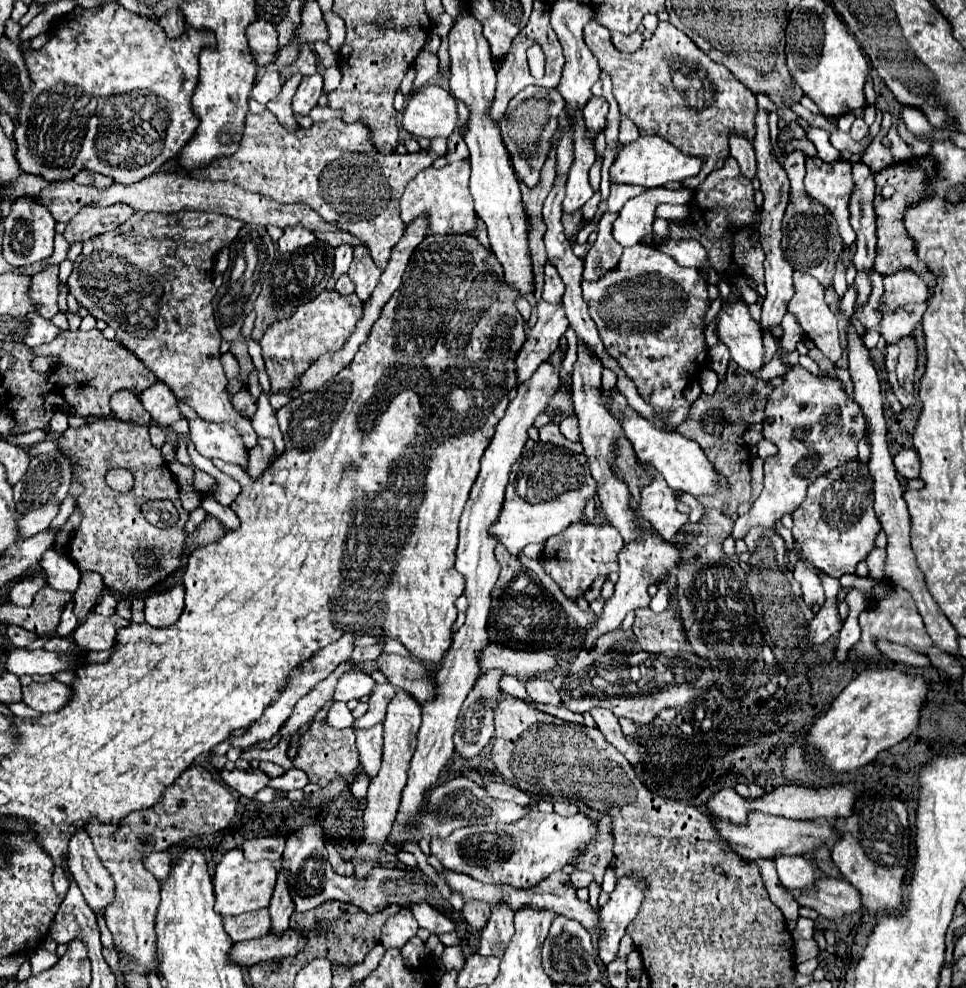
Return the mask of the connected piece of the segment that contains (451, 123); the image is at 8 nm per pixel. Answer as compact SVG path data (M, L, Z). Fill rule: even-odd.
M426 84L422 92L410 94L402 112L402 126L414 138L448 138L458 126L456 98L436 84Z

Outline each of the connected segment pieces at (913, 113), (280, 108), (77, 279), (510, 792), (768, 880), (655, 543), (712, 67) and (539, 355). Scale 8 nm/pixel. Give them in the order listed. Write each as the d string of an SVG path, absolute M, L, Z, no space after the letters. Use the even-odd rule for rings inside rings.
M902 106L902 112L900 112L906 128L916 136L930 136L934 132L934 126L928 122L928 118L924 116L924 112L916 106Z
M302 74L290 76L290 78L284 82L282 92L280 92L272 102L266 104L268 110L274 112L276 118L280 118L280 122L282 122L288 130L294 130L294 126L296 126L294 114L292 114L292 98L294 98L294 92L296 92L300 80L302 80Z
M184 210L163 214L136 212L128 222L112 232L98 234L84 242L82 254L74 262L74 270L68 278L70 294L84 306L94 318L106 320L116 330L118 342L128 346L146 368L150 368L158 380L166 382L178 398L196 410L196 414L208 422L224 422L238 430L246 448L258 444L258 434L252 428L252 420L242 416L230 400L226 390L228 378L220 364L220 342L212 298L216 288L212 284L214 262L218 250L230 246L244 224L222 214Z
M488 782L488 784L484 784L484 790L486 790L492 798L496 798L496 800L512 800L512 802L522 804L522 806L526 806L526 804L532 802L526 792L518 790L516 786L510 786L510 784L506 784L506 782Z
M758 860L762 878L764 878L764 886L770 894L770 900L782 910L782 914L786 916L786 920L798 920L798 908L800 904L796 902L796 898L778 882L776 870L774 870L774 862L772 860Z
M632 508L632 514L634 514L634 520L636 520L636 540L624 544L624 548L620 550L618 554L618 560L620 560L620 580L616 582L616 590L614 590L614 596L610 600L606 600L606 606L604 606L604 614L598 618L596 626L592 626L590 630L586 630L586 636L584 636L584 648L592 648L596 638L614 630L614 628L620 628L624 616L628 614L628 610L636 610L640 606L648 606L652 596L648 594L648 586L652 584L658 584L658 580L672 572L674 568L678 568L678 562L680 562L680 554L682 554L682 548L676 546L674 542L666 542L650 524L648 520L644 520L640 516L640 512L636 508Z
M660 22L654 36L644 40L632 54L616 50L610 32L598 24L586 24L584 42L598 58L600 68L610 74L620 112L638 126L640 134L658 134L682 152L706 158L702 174L688 178L684 182L686 188L694 190L712 170L724 166L729 156L730 132L736 130L754 142L754 120L758 112L754 92L742 86L742 82L738 82L726 66L712 62L682 30L670 22Z
M540 300L538 322L528 332L528 340L516 358L518 382L530 378L530 374L534 374L538 364L544 362L558 348L558 342L566 330L568 330L568 322L562 306L550 306L548 302Z

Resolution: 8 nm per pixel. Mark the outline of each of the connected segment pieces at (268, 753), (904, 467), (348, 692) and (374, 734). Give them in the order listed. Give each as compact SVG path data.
M291 737L282 738L279 744L270 750L260 748L245 750L242 752L241 758L248 762L253 760L271 761L282 766L285 770L289 770L294 767L292 761L286 755L290 739Z
M902 448L902 450L894 456L894 466L896 466L898 474L902 474L906 480L918 478L920 460L918 460L918 454L914 452L914 448Z
M362 672L344 674L338 680L338 686L336 686L336 692L334 692L334 700L348 702L348 700L358 700L358 698L370 696L374 692L374 686L376 686L376 680L370 678L368 674L362 674Z
M382 724L370 730L356 730L356 746L360 752L360 766L374 778L382 764Z

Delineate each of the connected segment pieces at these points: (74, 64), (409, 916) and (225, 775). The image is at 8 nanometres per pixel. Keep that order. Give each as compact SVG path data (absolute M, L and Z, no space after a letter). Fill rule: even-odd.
M112 2L108 6L102 6L98 10L72 10L70 14L66 14L64 18L56 20L52 24L52 38L48 44L44 44L40 50L30 52L30 56L26 56L26 66L30 72L30 78L34 82L32 90L28 90L24 94L22 100L22 110L18 116L18 124L14 130L14 140L16 140L16 158L20 162L20 168L28 174L38 174L46 180L68 180L72 178L78 170L88 168L106 176L112 176L114 182L122 182L122 184L130 184L130 182L138 182L154 172L160 170L162 164L166 164L170 158L178 156L180 150L188 144L188 140L194 136L196 126L198 126L198 116L194 116L192 110L192 94L196 90L196 82L200 76L200 62L198 56L202 52L202 48L214 48L214 34L210 30L196 30L192 26L186 28L186 32L180 38L168 38L164 34L164 30L150 18L142 18L126 8L122 8L118 2Z
M400 908L400 912L386 920L382 928L380 942L384 948L402 948L418 930L418 922L410 908Z
M252 768L252 770L232 770L232 772L222 770L222 780L228 786L232 786L234 790L238 790L242 796L254 798L264 786L268 786L270 776L264 774L258 768Z

